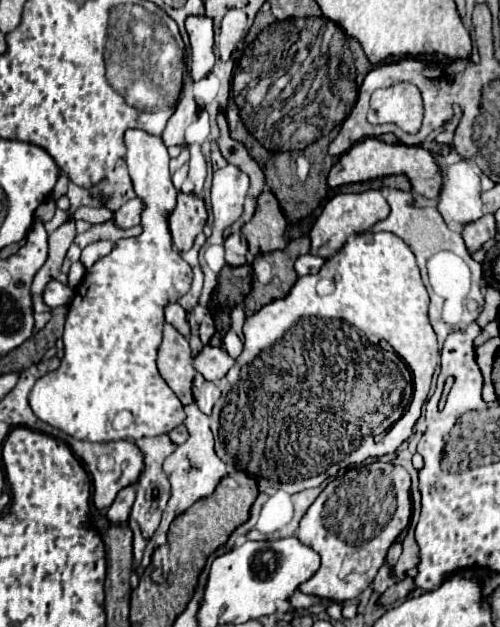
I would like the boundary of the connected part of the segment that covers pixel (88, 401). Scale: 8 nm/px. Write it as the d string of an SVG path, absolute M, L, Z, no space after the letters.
M127 130L125 144L127 144L125 162L129 168L129 176L133 180L137 196L145 202L145 210L141 214L143 234L137 238L119 240L111 254L97 260L87 270L83 282L77 286L75 296L69 304L69 314L63 332L65 356L61 360L61 366L41 376L29 394L31 410L39 420L51 424L53 428L63 430L73 438L91 442L111 442L111 440L135 442L137 438L143 438L147 434L167 434L185 420L183 404L167 386L167 382L161 378L155 364L155 354L165 324L163 308L169 302L175 302L179 296L183 296L189 290L193 278L191 266L173 248L167 226L167 214L175 208L175 198L177 198L177 190L173 188L169 174L169 152L161 136L149 134L145 130Z

